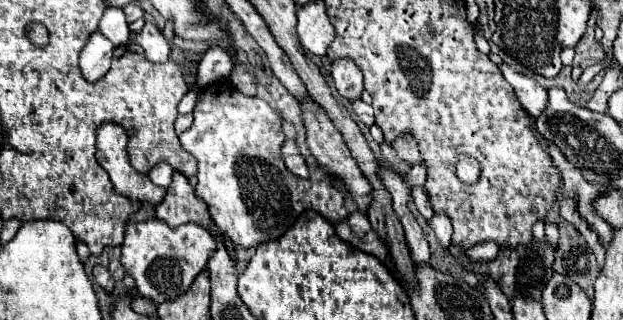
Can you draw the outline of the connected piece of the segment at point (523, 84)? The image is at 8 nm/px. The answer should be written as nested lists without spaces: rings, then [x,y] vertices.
[[[506,63],[500,65],[500,71],[502,71],[502,77],[514,87],[516,97],[518,97],[520,105],[528,111],[528,115],[538,117],[546,107],[546,99],[548,99],[546,89],[542,85],[538,85],[532,77],[512,71]]]

